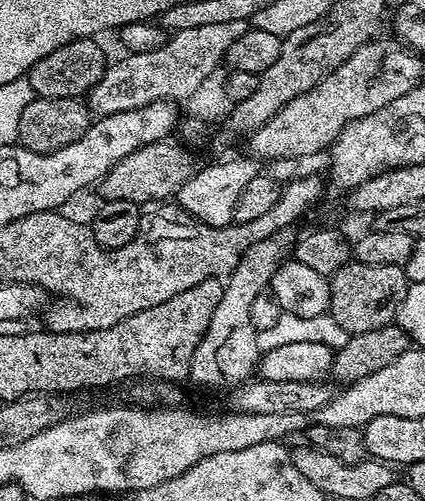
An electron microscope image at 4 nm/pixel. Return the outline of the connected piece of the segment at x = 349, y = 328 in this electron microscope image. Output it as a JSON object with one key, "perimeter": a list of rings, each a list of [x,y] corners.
{"perimeter":[[[350,261],[330,277],[329,313],[350,335],[376,330],[390,324],[399,312],[409,284],[402,266],[393,264],[361,264]]]}

